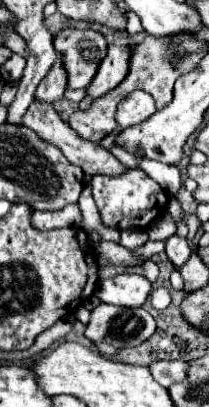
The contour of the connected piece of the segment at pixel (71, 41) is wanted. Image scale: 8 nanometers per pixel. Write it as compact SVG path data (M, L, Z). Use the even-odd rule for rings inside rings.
M64 29L54 37L54 47L64 57L70 89L86 89L106 57L106 39L92 29Z

